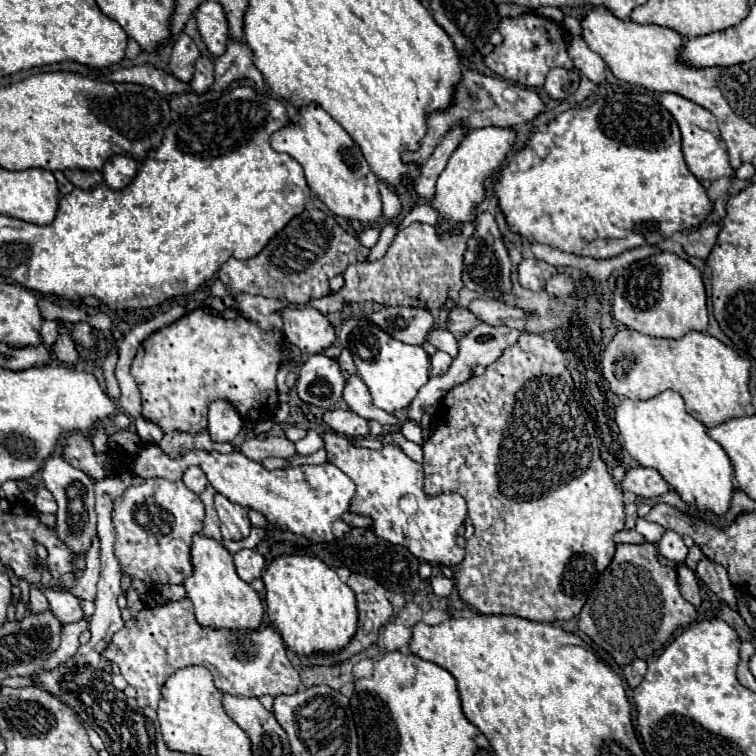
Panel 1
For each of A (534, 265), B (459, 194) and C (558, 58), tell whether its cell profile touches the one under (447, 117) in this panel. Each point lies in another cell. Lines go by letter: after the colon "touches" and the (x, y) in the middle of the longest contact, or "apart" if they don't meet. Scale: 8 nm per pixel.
A: apart
B: touches (492, 125)
C: touches (515, 83)

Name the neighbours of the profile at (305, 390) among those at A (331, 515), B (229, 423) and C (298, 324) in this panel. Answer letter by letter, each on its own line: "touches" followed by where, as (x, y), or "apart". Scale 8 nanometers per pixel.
A: apart
B: apart
C: touches (313, 354)

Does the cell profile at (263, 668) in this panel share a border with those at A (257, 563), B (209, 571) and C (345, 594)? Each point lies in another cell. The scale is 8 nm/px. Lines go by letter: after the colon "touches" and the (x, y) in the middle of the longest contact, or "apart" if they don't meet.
A: apart
B: touches (220, 628)
C: touches (281, 637)

